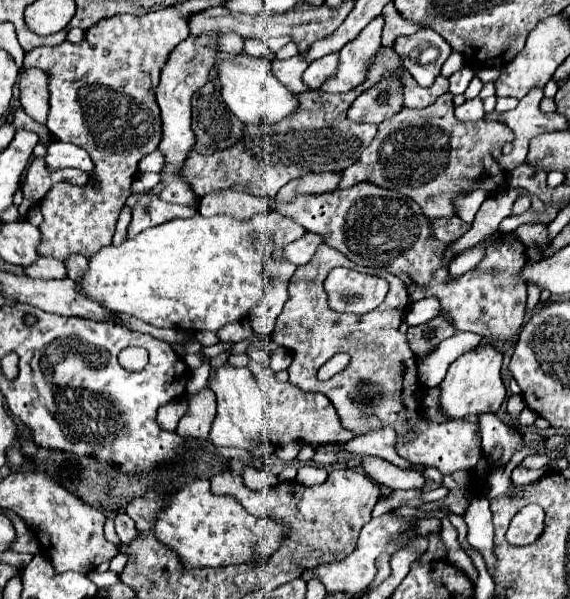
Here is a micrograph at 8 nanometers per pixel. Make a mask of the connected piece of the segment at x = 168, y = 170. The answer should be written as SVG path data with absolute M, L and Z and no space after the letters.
M208 33L208 35L190 35L186 41L182 41L168 57L162 75L160 75L160 85L156 89L156 101L162 113L162 141L158 145L158 149L166 155L166 165L162 169L162 179L166 181L166 189L160 193L160 199L164 199L166 203L184 203L184 205L192 205L196 201L194 191L188 187L188 183L184 183L176 171L182 167L184 159L188 157L190 147L194 145L194 133L190 127L190 99L192 93L198 91L206 79L210 69L214 69L216 61L218 61L218 33Z

